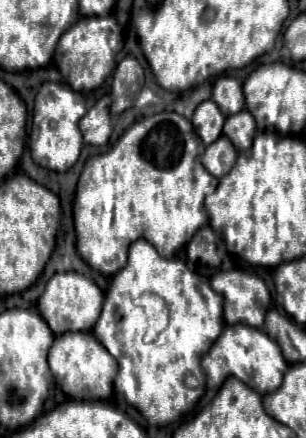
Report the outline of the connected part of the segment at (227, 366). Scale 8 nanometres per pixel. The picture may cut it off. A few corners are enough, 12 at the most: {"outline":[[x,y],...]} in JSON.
{"outline":[[224,328],[202,358],[206,386],[236,376],[278,390],[288,364],[264,330]]}

